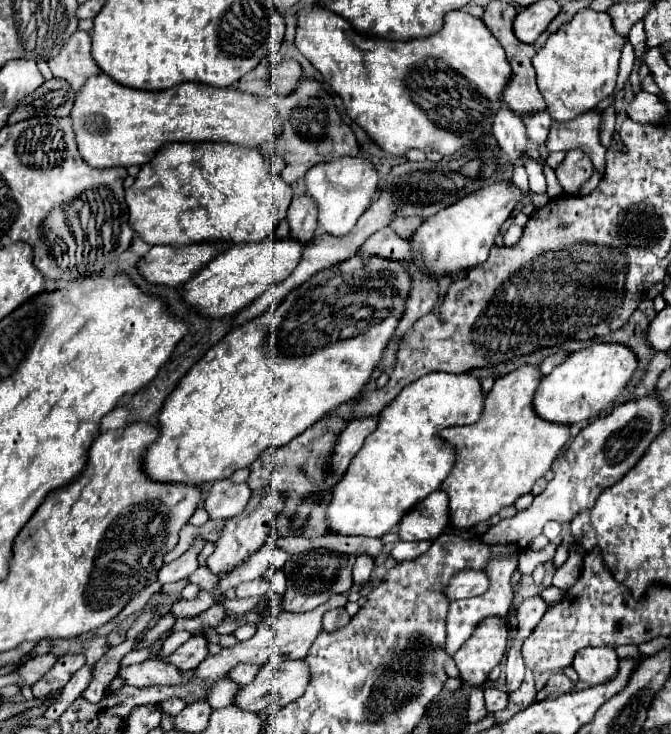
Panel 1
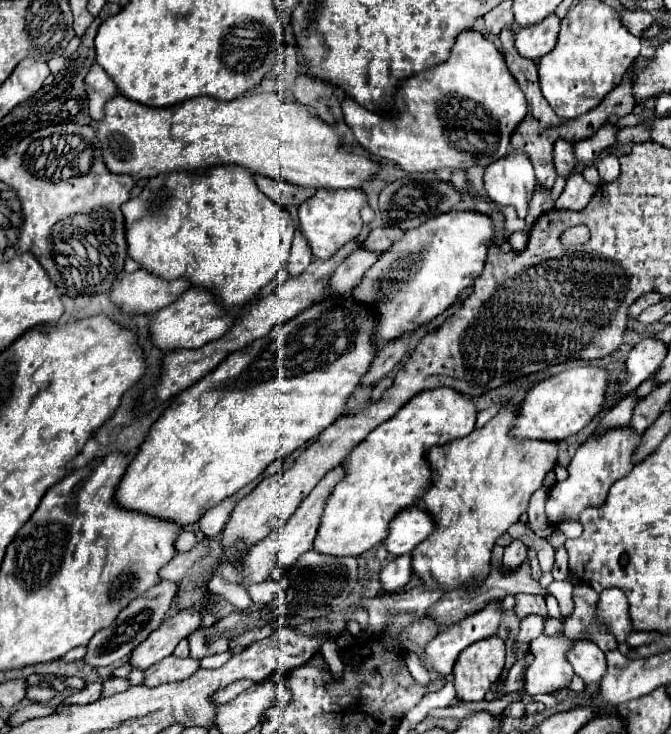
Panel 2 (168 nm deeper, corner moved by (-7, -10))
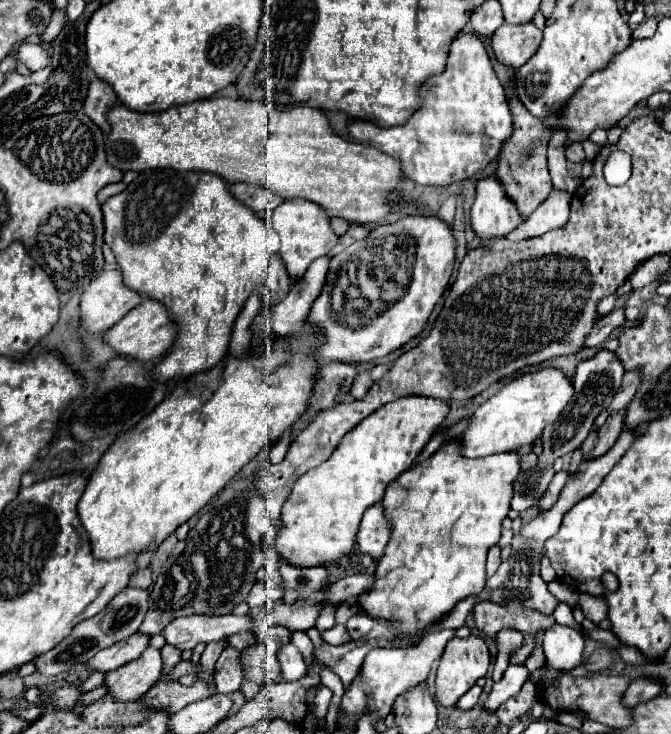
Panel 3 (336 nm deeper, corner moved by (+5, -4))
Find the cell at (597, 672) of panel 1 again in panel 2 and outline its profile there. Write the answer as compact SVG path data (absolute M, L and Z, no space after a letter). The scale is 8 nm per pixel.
M578 642L568 652L568 662L586 684L600 682L608 672L606 654L594 642Z

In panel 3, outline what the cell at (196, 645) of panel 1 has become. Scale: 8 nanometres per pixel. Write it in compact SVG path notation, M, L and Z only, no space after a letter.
M146 648L136 660L132 660L132 664L124 664L118 670L106 674L106 694L116 698L118 702L136 702L158 682L160 672L160 650Z

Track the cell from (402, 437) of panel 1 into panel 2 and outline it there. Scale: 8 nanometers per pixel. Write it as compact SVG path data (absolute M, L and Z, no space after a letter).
M448 386L424 390L406 402L348 456L348 476L336 484L326 502L314 548L332 556L360 556L384 542L392 518L408 506L416 506L432 484L426 452L436 444L468 436L476 428L476 416L472 400Z

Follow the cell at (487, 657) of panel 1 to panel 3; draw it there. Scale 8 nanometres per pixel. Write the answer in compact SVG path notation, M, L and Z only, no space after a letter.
M478 636L452 638L446 644L446 650L440 658L440 666L438 666L438 674L436 674L436 700L446 708L454 706L458 702L458 698L476 684L478 678L486 676L488 666L490 666L490 654L488 654L488 646L482 638L478 638Z

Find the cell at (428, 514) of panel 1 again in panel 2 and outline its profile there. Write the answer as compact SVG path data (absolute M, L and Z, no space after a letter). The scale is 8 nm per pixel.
M410 506L392 520L384 546L392 556L402 556L406 552L412 552L434 530L436 530L434 518L424 508Z

